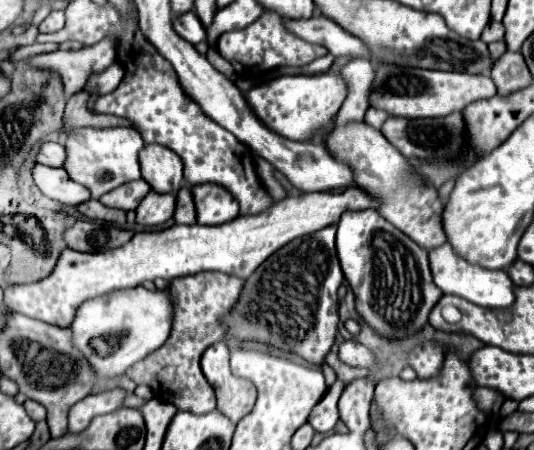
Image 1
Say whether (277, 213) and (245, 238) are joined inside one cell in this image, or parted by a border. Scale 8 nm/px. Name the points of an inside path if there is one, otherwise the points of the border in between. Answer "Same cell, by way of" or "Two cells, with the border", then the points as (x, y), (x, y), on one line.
Same cell, by way of (263, 232), (243, 236)

